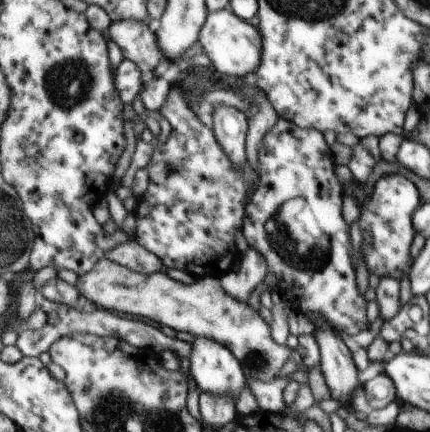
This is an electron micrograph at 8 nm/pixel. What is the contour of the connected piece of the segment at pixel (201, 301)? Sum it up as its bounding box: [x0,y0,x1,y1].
[76,258,291,382]

